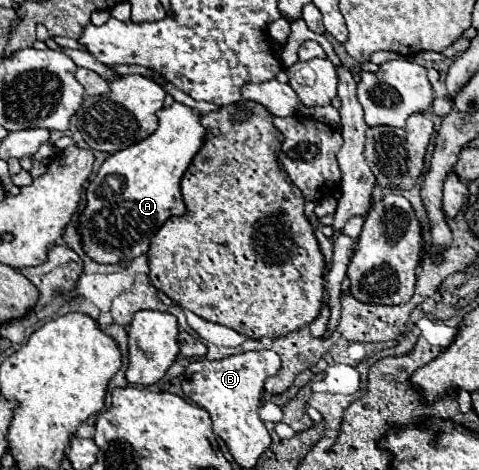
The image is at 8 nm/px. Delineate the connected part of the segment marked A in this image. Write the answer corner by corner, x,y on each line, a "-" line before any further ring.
173,103
159,113
159,127
145,141
113,153
87,185
87,207
81,213
83,249
97,263
119,263
147,253
157,229
173,215
185,213
181,177
205,143
201,117
187,105

